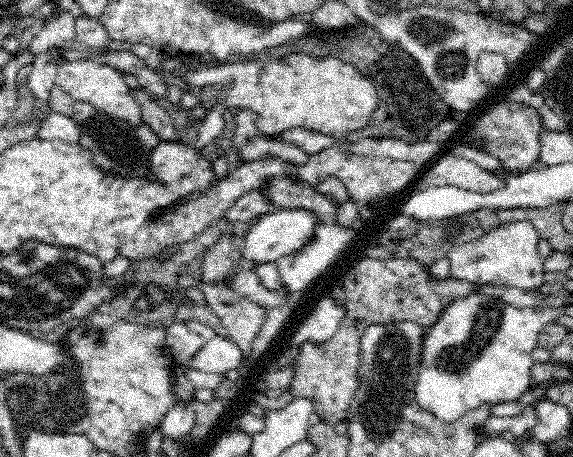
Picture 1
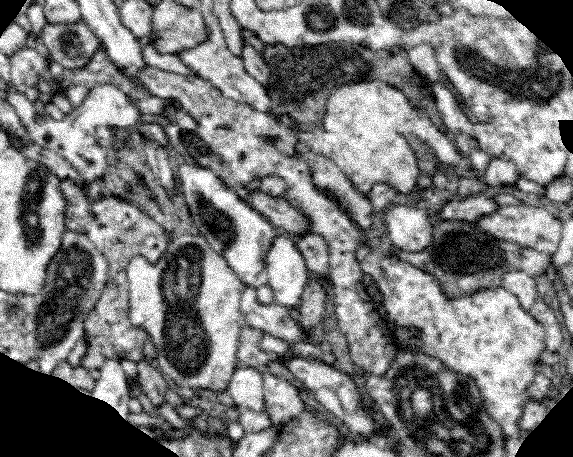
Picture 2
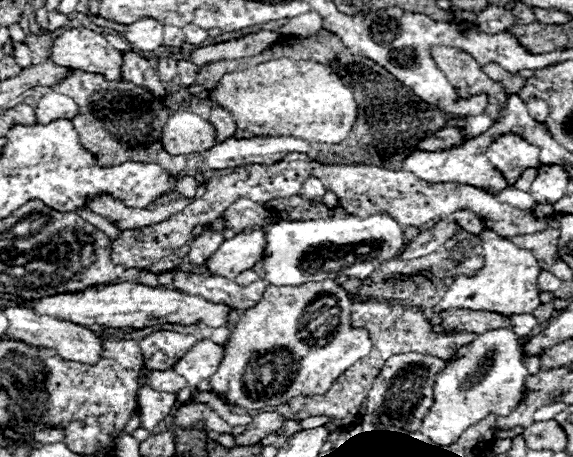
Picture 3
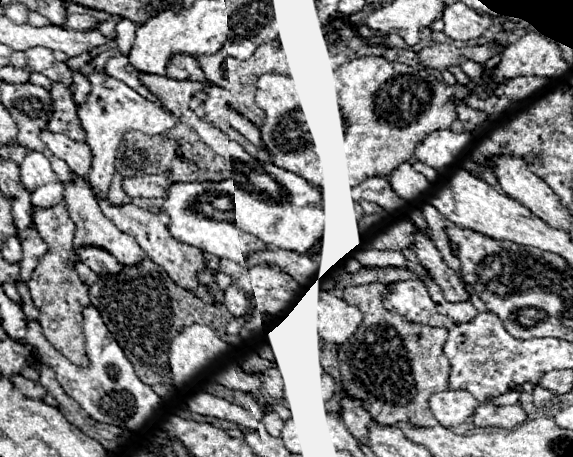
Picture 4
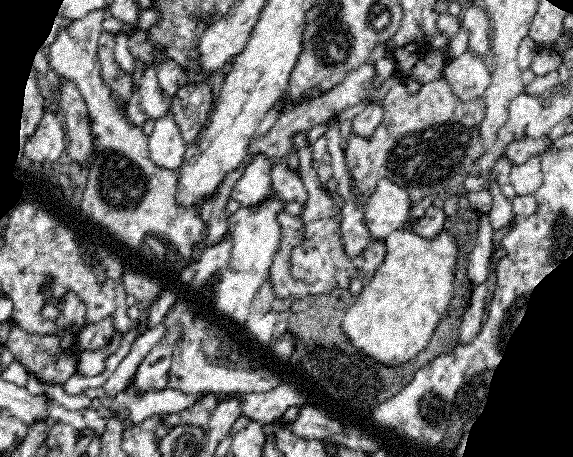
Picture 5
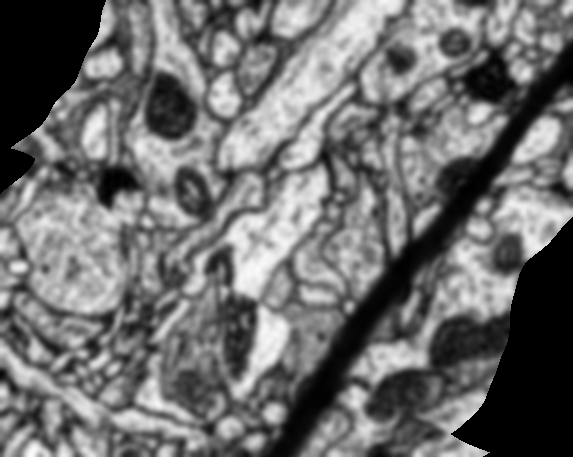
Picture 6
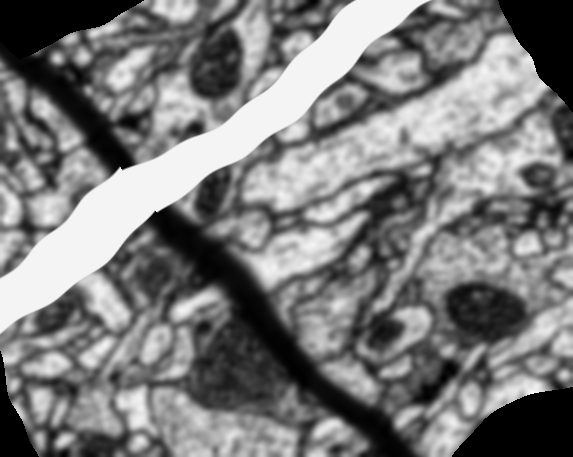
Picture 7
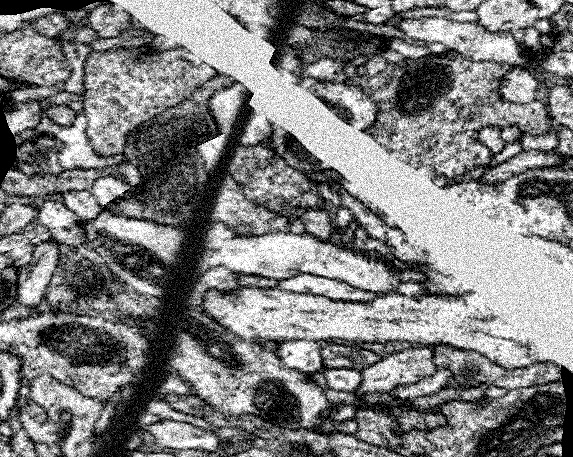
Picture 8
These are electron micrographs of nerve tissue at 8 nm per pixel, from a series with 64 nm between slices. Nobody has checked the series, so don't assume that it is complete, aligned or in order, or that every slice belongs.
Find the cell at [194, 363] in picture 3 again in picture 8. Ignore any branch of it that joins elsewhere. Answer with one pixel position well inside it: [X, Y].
[303, 356]

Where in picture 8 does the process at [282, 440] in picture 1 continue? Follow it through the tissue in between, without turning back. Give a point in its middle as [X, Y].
[171, 434]

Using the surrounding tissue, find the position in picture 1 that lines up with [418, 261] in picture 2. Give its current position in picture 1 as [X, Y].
[151, 180]

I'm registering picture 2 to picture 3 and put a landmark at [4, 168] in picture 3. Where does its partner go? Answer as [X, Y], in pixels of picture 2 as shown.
[520, 369]

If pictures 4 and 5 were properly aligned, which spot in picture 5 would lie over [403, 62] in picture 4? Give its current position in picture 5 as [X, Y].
[89, 193]

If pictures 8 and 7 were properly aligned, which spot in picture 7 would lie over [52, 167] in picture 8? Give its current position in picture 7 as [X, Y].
[107, 399]

